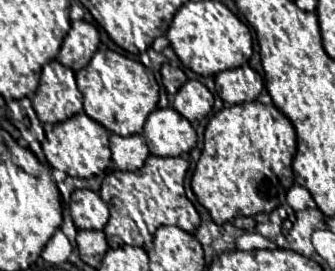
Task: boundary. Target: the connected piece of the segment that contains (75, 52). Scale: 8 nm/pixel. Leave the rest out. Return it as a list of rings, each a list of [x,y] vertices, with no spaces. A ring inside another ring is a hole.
[[[73,21],[71,31],[67,33],[57,61],[73,71],[87,67],[91,57],[99,47],[99,31],[87,21]]]

